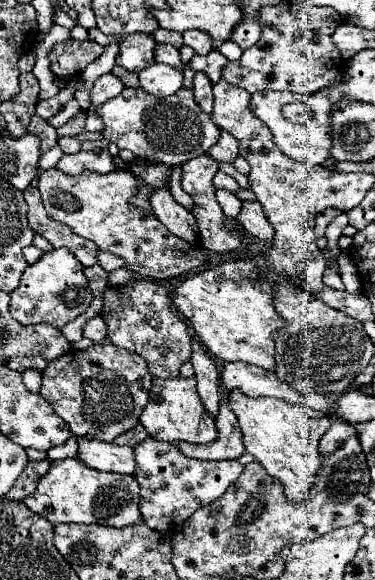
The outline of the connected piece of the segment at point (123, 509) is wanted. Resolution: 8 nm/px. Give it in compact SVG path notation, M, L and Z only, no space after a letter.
M78 458L54 460L50 470L40 478L34 494L24 498L24 504L44 516L50 524L62 522L78 522L78 524L104 524L124 528L142 520L140 516L140 488L134 476L126 474L104 474L88 468L86 464L78 462Z

